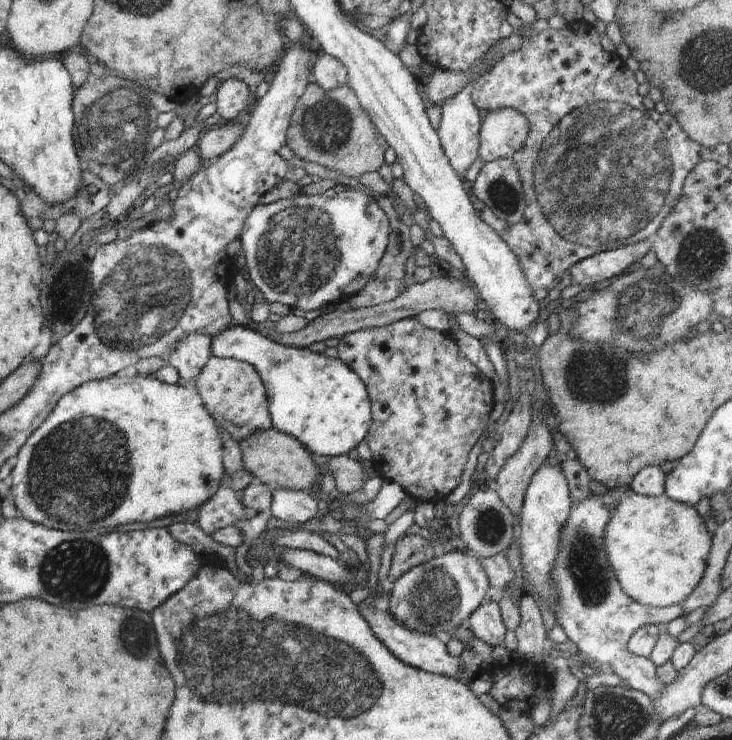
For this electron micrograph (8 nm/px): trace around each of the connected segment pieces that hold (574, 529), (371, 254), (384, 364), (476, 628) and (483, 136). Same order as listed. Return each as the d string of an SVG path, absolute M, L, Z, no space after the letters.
M600 497L572 502L570 514L560 533L559 553L551 570L553 592L558 592L559 607L555 620L562 626L581 654L598 663L610 664L614 673L630 688L657 699L666 685L657 677L656 666L648 658L632 654L627 649L630 637L649 623L669 623L685 614L682 605L652 607L630 598L620 586L605 547L605 530L611 512Z
M346 188L342 192L336 193L334 197L327 197L324 193L317 195L306 195L300 192L291 199L280 199L274 201L264 201L256 205L248 218L244 221L242 232L239 234L236 249L242 255L247 264L248 274L252 278L252 282L256 284L256 288L262 292L266 302L280 302L286 304L291 310L302 308L305 312L320 308L321 306L338 304L345 301L346 298L356 294L365 284L372 278L376 272L378 262L386 250L389 241L390 223L385 210L379 205L378 200L368 194L354 189Z
M402 319L385 327L372 327L366 330L348 333L340 338L337 346L339 359L343 360L348 368L351 368L357 374L357 377L367 386L368 396L371 402L372 422L368 427L366 435L366 444L368 444L372 454L371 462L374 470L385 481L392 481L399 484L408 494L409 498L420 499L437 504L446 500L447 496L460 484L462 472L468 464L468 454L472 447L478 442L478 438L487 427L490 412L496 403L494 399L494 386L491 379L486 377L464 354L460 352L452 334L429 329L415 319Z
M491 600L480 605L468 618L469 630L481 641L493 649L496 646L505 646L506 627L501 617L499 606Z
M510 107L497 108L482 117L479 132L479 156L487 163L511 159L529 135L526 117Z

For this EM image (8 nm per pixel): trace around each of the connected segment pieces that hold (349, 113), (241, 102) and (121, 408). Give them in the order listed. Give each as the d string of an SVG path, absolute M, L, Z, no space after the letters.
M308 83L298 99L287 128L285 144L294 152L298 162L307 160L359 178L367 172L378 171L385 163L384 152L389 147L347 84L327 91L318 83Z
M240 79L221 81L215 96L217 112L223 123L233 122L242 112L251 108L252 94L248 85Z
M122 373L99 381L88 381L60 397L48 418L28 437L17 452L9 477L9 494L21 516L29 521L61 531L98 530L101 527L114 528L130 522L152 522L176 512L198 509L218 488L225 486L227 474L223 465L223 442L218 432L217 419L211 417L194 387L182 386L180 382L168 384L155 378L137 373Z

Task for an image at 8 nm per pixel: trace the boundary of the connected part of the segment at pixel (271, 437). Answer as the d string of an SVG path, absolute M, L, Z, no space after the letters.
M274 427L255 432L240 441L239 447L243 458L243 468L248 469L270 489L290 489L311 492L316 484L324 481L321 468L312 461L312 454L293 436L278 432Z

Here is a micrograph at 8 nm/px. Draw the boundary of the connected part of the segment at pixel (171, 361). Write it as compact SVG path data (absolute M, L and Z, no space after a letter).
M192 333L176 343L167 356L166 364L178 370L180 380L192 382L211 356L211 338Z

